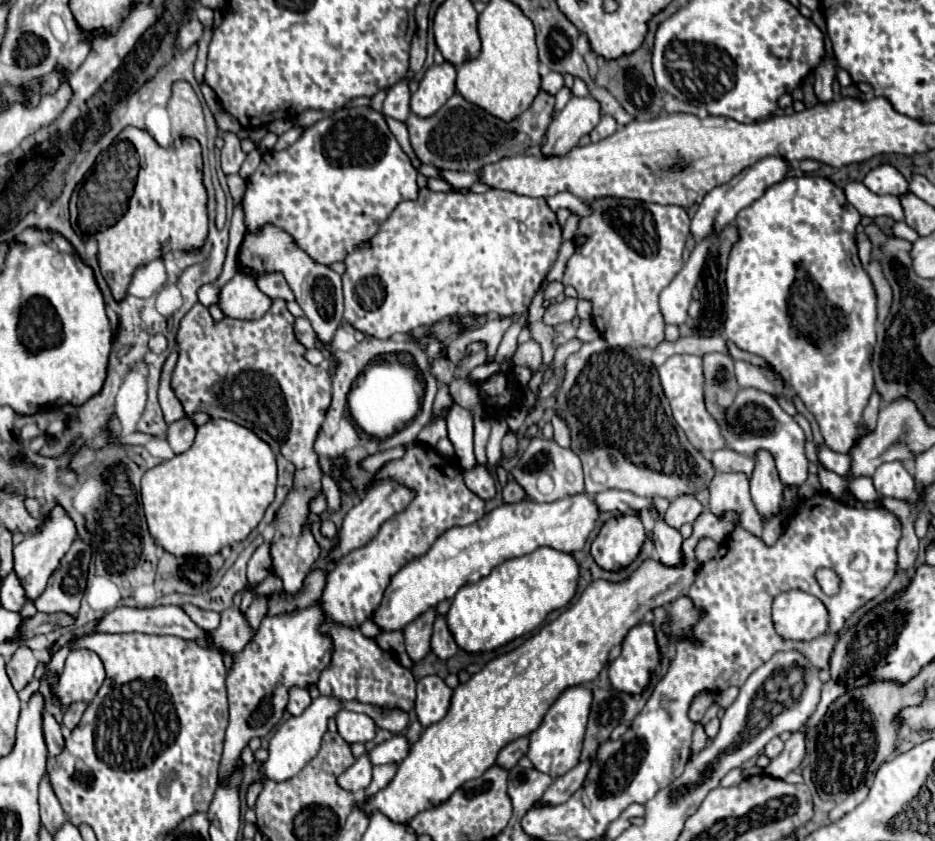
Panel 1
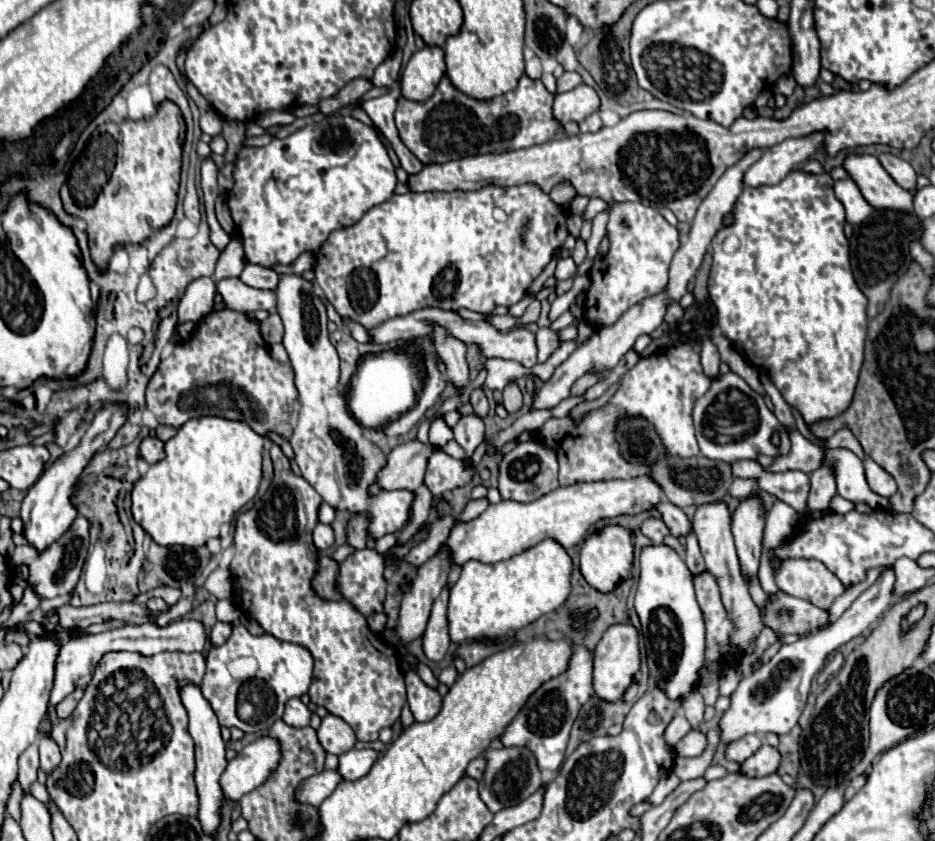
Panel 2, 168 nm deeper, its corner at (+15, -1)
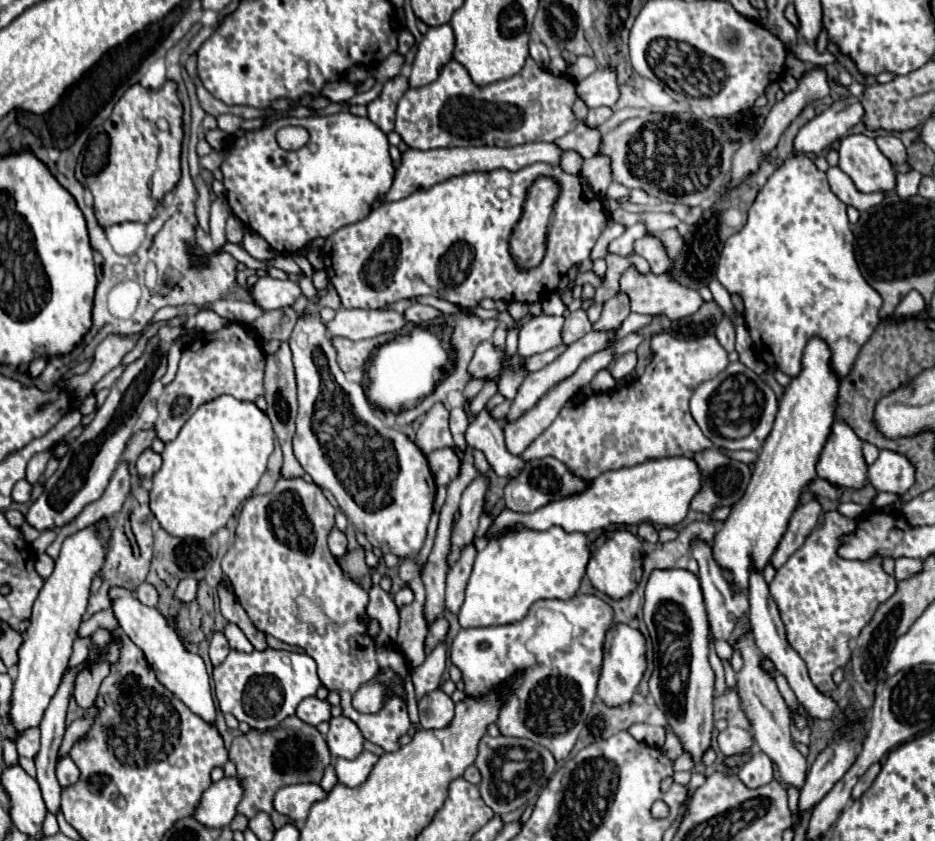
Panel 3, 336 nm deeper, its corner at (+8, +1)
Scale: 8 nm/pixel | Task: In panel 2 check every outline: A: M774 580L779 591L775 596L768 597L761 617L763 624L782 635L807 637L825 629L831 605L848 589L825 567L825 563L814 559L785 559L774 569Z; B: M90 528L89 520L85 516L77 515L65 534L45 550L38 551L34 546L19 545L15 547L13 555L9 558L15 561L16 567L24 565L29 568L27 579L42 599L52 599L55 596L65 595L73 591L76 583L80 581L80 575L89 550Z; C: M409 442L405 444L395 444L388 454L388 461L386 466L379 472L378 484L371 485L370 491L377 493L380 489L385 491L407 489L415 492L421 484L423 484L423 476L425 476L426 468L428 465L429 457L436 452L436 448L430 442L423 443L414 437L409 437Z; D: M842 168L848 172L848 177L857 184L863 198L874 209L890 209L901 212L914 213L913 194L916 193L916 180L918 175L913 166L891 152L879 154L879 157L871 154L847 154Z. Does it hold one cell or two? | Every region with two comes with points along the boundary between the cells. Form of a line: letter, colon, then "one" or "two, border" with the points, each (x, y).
A: two, border (779, 591), (809, 601), (827, 611)
B: one
C: one
D: two, border (878, 158), (880, 165), (912, 194)

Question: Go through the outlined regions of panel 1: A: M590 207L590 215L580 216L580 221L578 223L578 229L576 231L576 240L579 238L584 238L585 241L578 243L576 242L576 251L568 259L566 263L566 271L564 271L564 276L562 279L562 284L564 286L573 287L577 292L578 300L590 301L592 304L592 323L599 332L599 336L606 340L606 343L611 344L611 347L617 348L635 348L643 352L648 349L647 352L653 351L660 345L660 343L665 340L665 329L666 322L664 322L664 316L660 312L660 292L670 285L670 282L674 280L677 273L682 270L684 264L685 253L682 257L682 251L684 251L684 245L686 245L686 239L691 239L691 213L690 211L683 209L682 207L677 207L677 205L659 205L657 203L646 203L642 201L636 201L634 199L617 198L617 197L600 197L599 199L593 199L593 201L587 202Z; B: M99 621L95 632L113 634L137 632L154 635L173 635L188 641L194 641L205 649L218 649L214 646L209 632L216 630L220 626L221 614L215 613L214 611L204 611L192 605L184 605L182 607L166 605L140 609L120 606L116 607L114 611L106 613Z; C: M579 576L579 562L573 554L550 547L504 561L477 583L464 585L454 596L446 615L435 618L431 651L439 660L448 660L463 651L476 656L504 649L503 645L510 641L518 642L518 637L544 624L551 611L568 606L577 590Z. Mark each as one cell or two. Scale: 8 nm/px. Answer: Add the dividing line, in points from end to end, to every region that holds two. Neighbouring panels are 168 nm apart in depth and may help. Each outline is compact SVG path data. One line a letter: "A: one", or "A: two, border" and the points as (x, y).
A: one
B: two, border (182, 607), (199, 626), (208, 632)
C: two, border (445, 616), (446, 626), (460, 651)

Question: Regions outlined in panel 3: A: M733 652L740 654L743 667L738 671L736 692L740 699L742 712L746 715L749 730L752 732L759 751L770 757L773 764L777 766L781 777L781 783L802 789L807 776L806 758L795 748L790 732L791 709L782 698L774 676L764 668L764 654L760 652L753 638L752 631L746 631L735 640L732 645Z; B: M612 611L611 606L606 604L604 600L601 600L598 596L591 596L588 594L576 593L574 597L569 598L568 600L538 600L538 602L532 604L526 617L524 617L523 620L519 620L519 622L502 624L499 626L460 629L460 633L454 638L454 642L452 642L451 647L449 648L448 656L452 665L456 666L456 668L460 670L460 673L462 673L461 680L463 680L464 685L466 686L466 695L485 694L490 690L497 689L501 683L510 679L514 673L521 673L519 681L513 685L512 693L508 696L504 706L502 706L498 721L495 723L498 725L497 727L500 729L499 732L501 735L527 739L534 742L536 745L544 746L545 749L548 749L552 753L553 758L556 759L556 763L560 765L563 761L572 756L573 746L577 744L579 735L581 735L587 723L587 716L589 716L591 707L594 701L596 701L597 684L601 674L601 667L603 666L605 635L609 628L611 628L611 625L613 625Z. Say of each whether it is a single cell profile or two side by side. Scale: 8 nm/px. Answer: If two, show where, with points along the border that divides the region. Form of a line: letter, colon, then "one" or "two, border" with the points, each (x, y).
A: one
B: one

